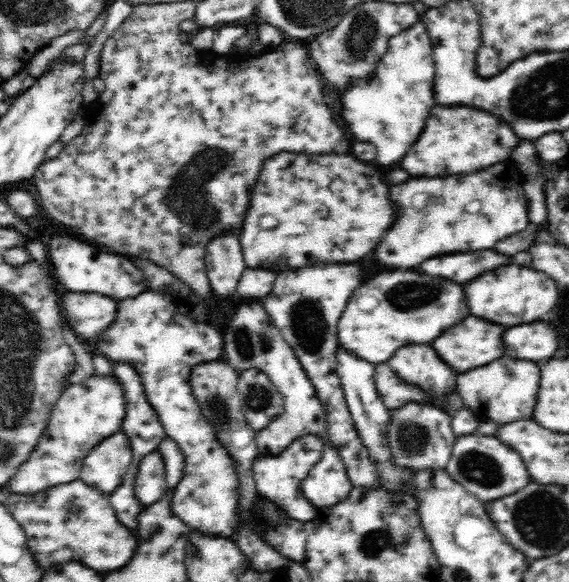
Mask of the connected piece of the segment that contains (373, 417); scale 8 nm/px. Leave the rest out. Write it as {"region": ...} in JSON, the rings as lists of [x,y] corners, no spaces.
{"region":[[[340,344],[336,350],[337,368],[336,373],[340,378],[342,389],[350,410],[352,421],[356,426],[359,437],[363,439],[371,459],[379,467],[382,488],[393,492],[399,484],[405,480],[405,471],[393,463],[389,448],[387,448],[386,432],[389,422],[390,409],[381,400],[374,381],[374,364],[359,358],[356,354],[345,350]]]}

